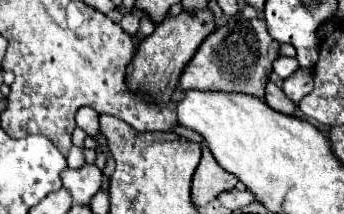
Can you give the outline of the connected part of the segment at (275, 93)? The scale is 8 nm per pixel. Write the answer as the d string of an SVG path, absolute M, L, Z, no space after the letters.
M268 82L268 86L266 86L266 98L264 98L264 100L266 100L266 104L268 104L272 110L276 110L276 112L290 114L290 116L294 116L294 112L296 112L296 104L290 102L288 96L282 92L282 88L274 86L272 82Z

